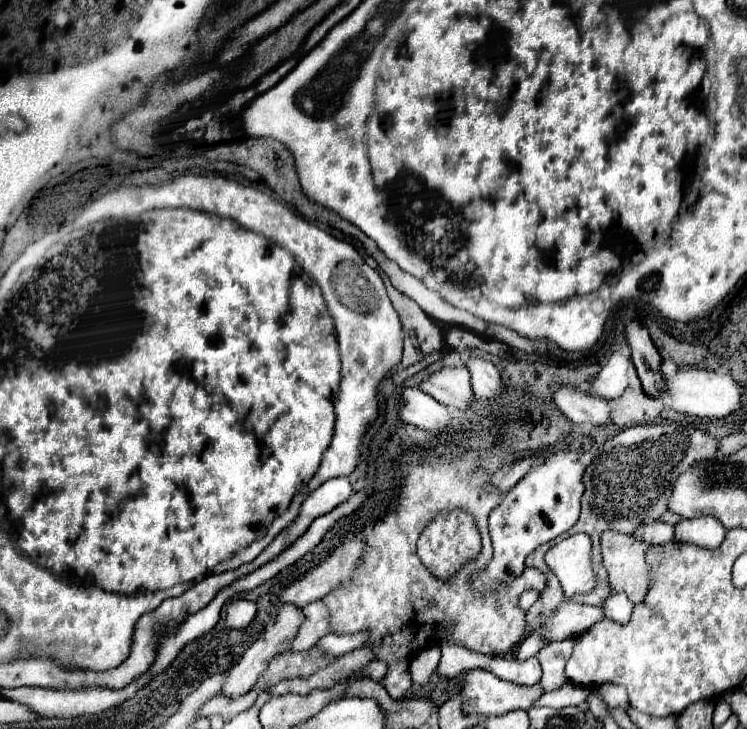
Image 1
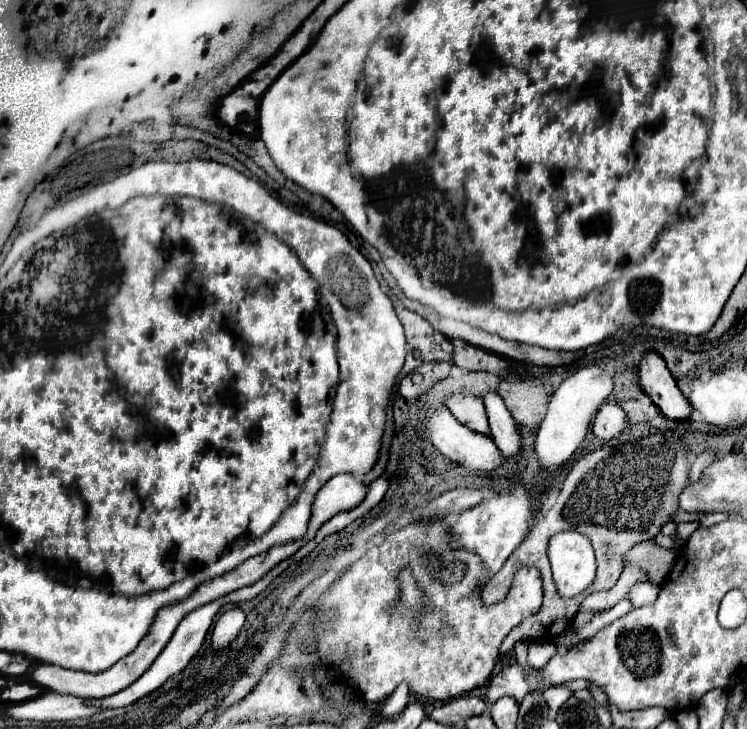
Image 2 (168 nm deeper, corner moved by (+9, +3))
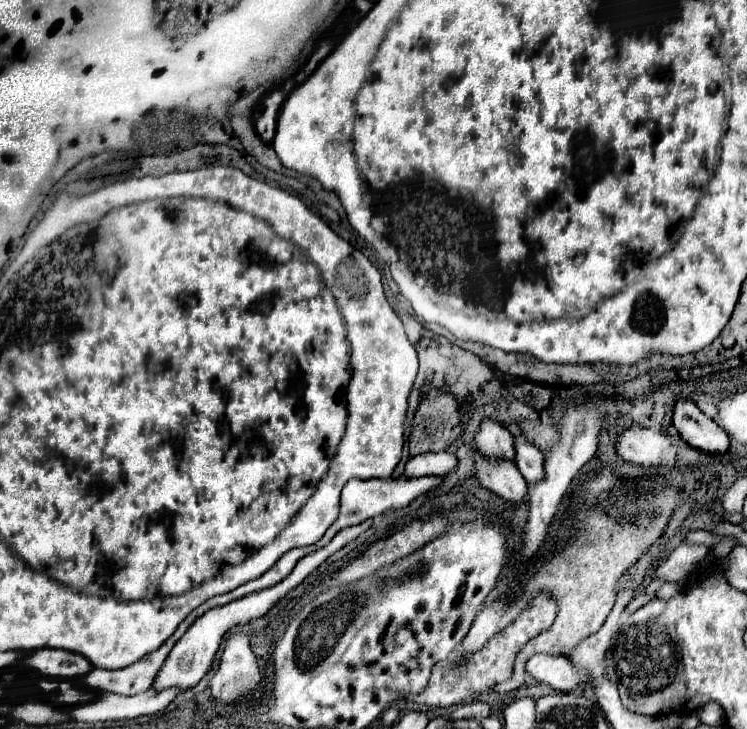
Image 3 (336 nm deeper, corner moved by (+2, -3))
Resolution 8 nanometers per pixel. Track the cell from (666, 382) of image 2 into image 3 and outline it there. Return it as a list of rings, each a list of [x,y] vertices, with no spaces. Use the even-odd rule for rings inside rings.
[[[679,400],[673,408],[673,426],[681,438],[705,452],[725,452],[729,448],[729,436],[711,418],[707,418],[695,402]]]

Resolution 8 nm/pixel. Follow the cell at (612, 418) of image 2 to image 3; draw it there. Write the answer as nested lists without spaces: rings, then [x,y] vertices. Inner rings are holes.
[[[625,428],[615,436],[615,450],[627,462],[659,466],[663,462],[663,450],[673,442],[653,428]]]

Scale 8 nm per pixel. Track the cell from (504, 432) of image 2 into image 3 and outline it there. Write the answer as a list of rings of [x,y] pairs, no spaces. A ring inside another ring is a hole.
[[[515,436],[515,464],[529,484],[535,484],[543,476],[543,452],[529,444],[523,436]]]

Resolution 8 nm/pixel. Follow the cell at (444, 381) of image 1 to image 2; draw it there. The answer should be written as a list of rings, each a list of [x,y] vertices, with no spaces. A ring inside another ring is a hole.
[[[454,396],[448,400],[448,410],[458,418],[460,424],[468,426],[470,430],[474,430],[478,434],[490,436],[486,408],[484,408],[484,402],[480,398]]]

